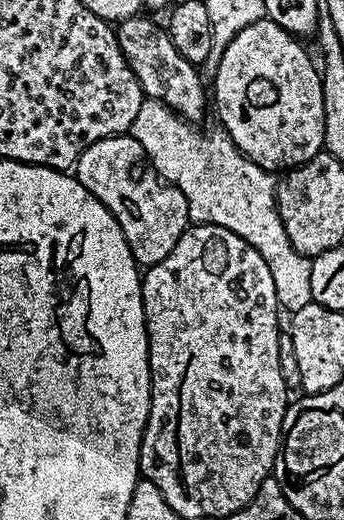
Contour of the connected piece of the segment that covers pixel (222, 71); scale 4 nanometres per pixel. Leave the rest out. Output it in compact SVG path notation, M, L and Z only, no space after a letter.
M262 18L243 26L216 60L217 73L211 82L211 100L217 103L220 127L233 145L248 160L255 162L265 172L284 173L318 156L325 148L325 115L323 114L323 86L321 72L313 65L311 57L298 37L283 30L274 20Z

